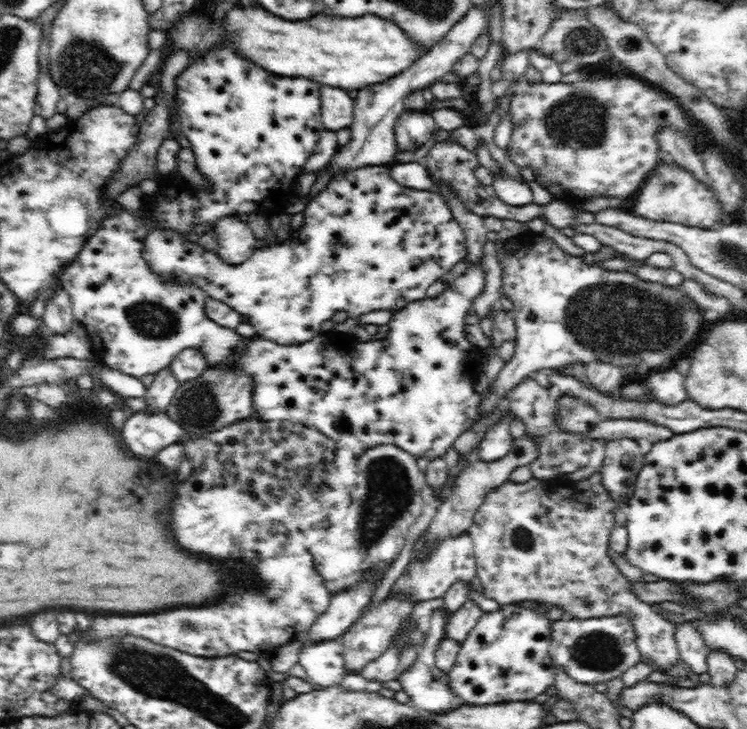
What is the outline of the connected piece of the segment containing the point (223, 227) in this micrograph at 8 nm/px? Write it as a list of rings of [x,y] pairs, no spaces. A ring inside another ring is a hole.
[[[226,216],[214,225],[217,234],[218,255],[228,264],[240,264],[249,259],[257,249],[258,239],[252,233],[247,222],[241,222],[236,216]]]

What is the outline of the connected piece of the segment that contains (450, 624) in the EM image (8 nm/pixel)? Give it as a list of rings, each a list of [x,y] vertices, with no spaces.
[[[469,598],[447,619],[445,637],[462,644],[470,635],[471,630],[476,627],[482,614],[484,611]]]

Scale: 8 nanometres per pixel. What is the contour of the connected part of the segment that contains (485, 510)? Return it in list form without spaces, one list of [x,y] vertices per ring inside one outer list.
[[[600,471],[580,481],[567,484],[532,477],[524,483],[514,483],[508,479],[489,493],[478,507],[467,535],[473,540],[476,557],[476,576],[482,585],[482,594],[496,600],[500,605],[524,602],[552,604],[564,610],[568,619],[586,620],[594,617],[616,617],[628,615],[637,632],[637,646],[641,657],[652,659],[663,672],[668,672],[680,662],[680,652],[676,643],[676,626],[661,617],[646,601],[640,601],[632,591],[626,576],[614,565],[608,550],[610,532],[616,524],[614,497],[602,485]]]

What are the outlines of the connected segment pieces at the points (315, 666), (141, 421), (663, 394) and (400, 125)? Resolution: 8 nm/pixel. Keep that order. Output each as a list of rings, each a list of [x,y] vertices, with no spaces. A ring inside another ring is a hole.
[[[335,641],[309,644],[298,652],[298,664],[314,684],[321,687],[340,685],[348,673],[343,652],[342,644]]]
[[[136,411],[124,421],[122,444],[136,456],[154,456],[160,449],[188,438],[188,430],[172,421],[166,413]]]
[[[676,366],[645,374],[643,381],[646,387],[652,389],[654,400],[664,405],[675,405],[687,399],[687,392],[684,388],[685,378]]]
[[[404,112],[394,126],[399,152],[419,149],[432,138],[432,132],[436,129],[436,123],[430,114]]]

